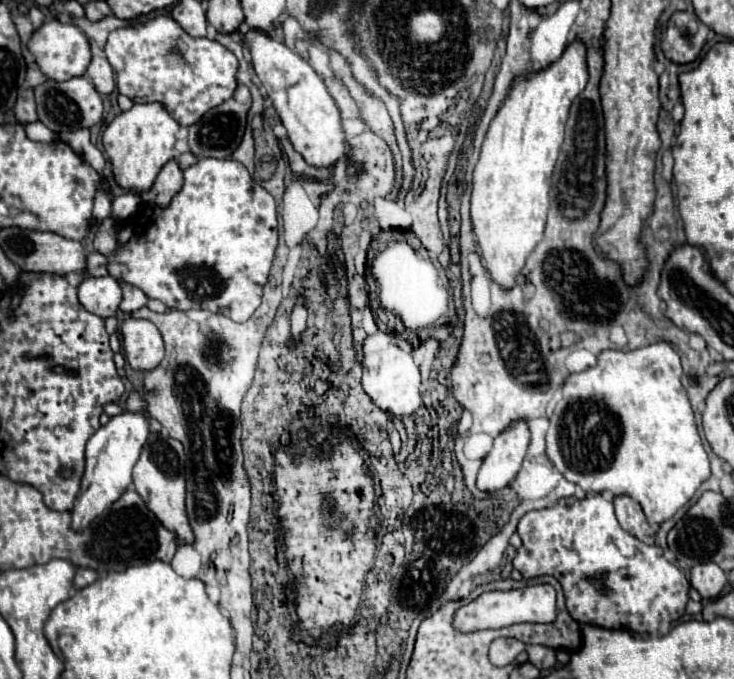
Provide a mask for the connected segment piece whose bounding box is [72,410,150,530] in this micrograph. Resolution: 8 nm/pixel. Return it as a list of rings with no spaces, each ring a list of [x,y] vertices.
[[[122,412],[112,416],[108,424],[100,426],[86,444],[86,470],[82,476],[82,486],[72,508],[74,530],[84,530],[98,514],[102,514],[112,502],[116,502],[122,492],[132,484],[132,468],[140,458],[140,450],[150,434],[148,416],[142,412]]]

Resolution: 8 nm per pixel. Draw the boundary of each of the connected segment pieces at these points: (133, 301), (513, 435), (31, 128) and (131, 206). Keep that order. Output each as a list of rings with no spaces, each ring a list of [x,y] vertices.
[[[122,284],[122,292],[124,292],[124,298],[122,298],[122,302],[120,302],[120,310],[122,310],[122,312],[132,314],[134,310],[146,306],[146,302],[148,302],[146,294],[144,294],[142,290],[134,288],[134,286],[126,286],[126,284]]]
[[[518,422],[514,430],[504,430],[494,440],[490,456],[482,462],[476,478],[476,488],[482,492],[498,492],[504,486],[512,484],[512,480],[522,468],[528,440],[530,430],[526,422]]]
[[[32,122],[26,126],[26,134],[32,138],[32,140],[38,140],[38,142],[52,142],[56,138],[56,134],[52,134],[50,130],[46,130],[46,126],[42,126],[42,122]]]
[[[126,192],[126,194],[118,196],[114,200],[114,204],[112,204],[112,218],[118,220],[118,222],[130,218],[138,210],[140,202],[142,202],[142,198],[138,194],[134,194],[134,192]]]

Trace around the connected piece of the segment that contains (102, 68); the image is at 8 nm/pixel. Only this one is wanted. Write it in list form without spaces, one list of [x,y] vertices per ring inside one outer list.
[[[92,58],[86,72],[100,94],[110,94],[114,90],[114,72],[106,58]]]

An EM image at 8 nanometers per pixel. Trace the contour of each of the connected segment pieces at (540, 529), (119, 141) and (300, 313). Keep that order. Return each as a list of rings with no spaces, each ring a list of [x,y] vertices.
[[[590,494],[582,500],[568,498],[556,502],[554,506],[532,510],[522,516],[518,524],[518,534],[522,538],[522,546],[512,560],[514,568],[520,570],[524,578],[534,578],[542,574],[558,578],[564,588],[566,606],[572,618],[582,624],[594,624],[614,630],[632,630],[650,636],[658,636],[660,624],[660,636],[664,636],[668,634],[670,624],[684,614],[690,590],[690,582],[686,580],[686,576],[662,556],[660,546],[648,546],[636,536],[622,530],[614,516],[612,500],[606,500],[602,494]]]
[[[134,104],[128,112],[118,114],[102,134],[104,150],[110,158],[114,180],[120,188],[146,192],[154,184],[158,170],[180,152],[176,150],[176,132],[180,130],[178,122],[162,108],[162,104]]]
[[[300,298],[294,306],[294,312],[292,312],[292,342],[290,342],[290,348],[294,348],[294,340],[302,334],[304,328],[306,328],[306,308],[302,304],[302,298]]]

